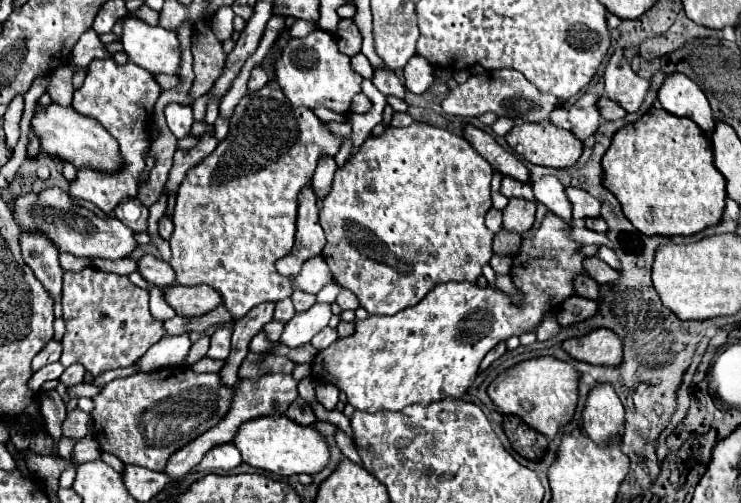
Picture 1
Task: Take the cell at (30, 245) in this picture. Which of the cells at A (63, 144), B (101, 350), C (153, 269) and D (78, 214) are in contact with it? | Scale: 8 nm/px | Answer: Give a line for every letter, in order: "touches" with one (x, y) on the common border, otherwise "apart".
A: apart
B: touches (61, 284)
C: apart
D: touches (45, 236)

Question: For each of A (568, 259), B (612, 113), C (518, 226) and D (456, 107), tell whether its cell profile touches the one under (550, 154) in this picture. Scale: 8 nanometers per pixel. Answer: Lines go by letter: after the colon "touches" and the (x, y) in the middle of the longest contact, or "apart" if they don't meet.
A: apart
B: apart
C: apart
D: touches (533, 121)

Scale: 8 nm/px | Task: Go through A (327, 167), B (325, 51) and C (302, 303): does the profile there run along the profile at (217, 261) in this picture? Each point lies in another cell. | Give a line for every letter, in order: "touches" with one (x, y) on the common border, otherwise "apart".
A: touches (317, 161)
B: touches (288, 99)
C: touches (300, 289)

